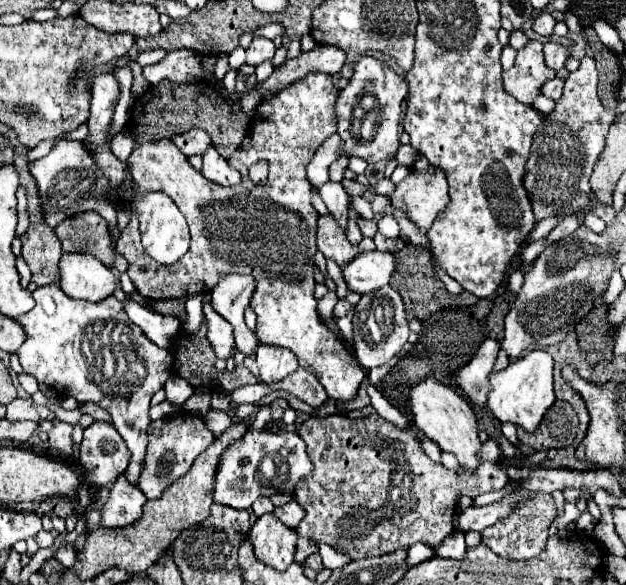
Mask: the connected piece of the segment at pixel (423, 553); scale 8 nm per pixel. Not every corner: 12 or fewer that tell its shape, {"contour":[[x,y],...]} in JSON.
{"contour":[[427,544],[409,548],[407,566],[415,566],[435,556]]}

